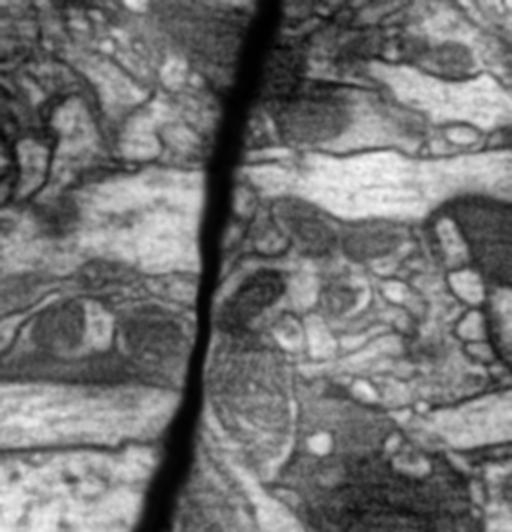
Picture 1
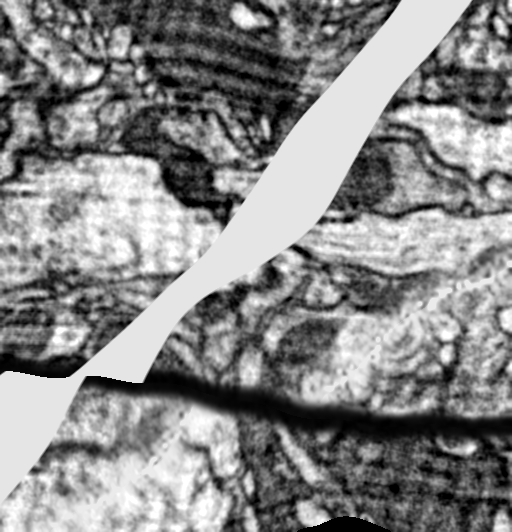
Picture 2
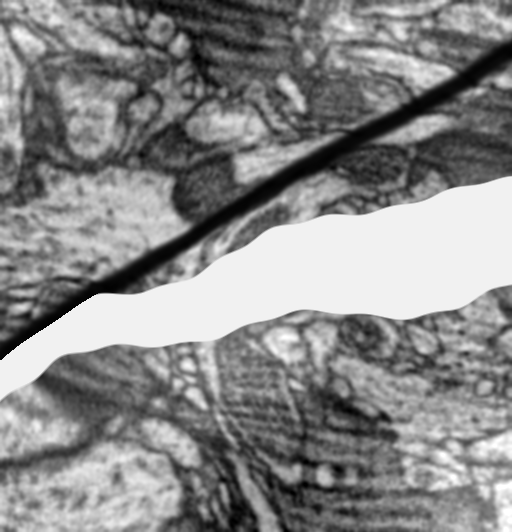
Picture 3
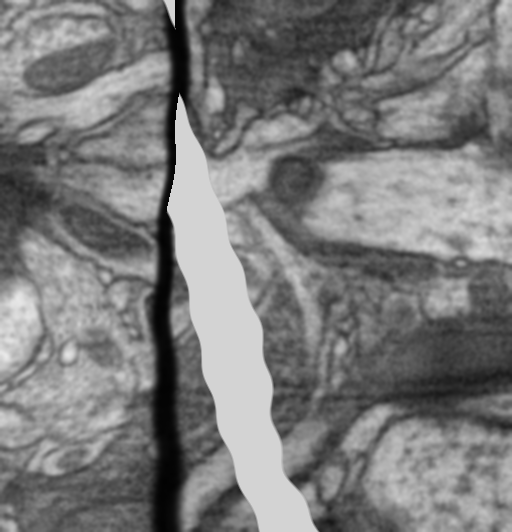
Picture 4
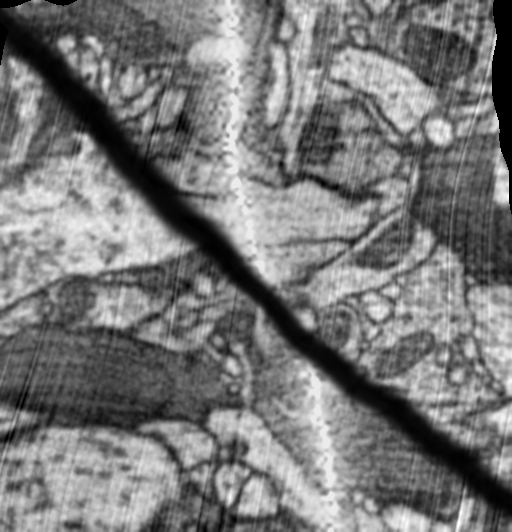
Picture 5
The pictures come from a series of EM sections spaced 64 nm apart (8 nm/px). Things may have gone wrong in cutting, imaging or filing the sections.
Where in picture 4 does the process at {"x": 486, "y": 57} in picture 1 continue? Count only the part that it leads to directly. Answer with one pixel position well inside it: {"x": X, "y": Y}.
{"x": 54, "y": 58}

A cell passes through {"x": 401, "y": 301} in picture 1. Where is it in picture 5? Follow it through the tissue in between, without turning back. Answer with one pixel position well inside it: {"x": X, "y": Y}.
{"x": 378, "y": 308}

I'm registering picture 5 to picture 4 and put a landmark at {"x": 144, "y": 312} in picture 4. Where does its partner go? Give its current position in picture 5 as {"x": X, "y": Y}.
{"x": 353, "y": 326}

